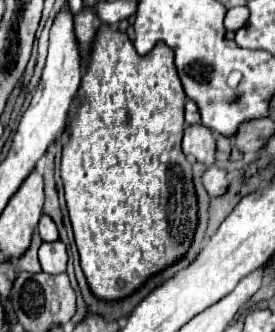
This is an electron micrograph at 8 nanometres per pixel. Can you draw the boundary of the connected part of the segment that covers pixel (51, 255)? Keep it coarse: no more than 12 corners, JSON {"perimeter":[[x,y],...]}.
{"perimeter":[[44,242],[38,250],[42,270],[66,272],[66,246]]}

